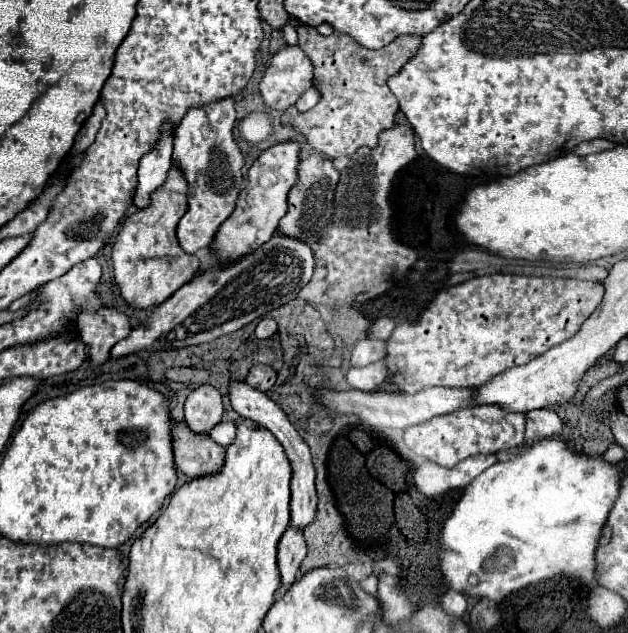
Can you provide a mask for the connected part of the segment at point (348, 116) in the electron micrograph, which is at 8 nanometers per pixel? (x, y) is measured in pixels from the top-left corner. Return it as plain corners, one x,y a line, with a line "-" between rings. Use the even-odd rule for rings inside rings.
299,26
299,48
311,56
313,64
313,86
319,90
321,100
309,112
299,114
291,120
291,126
305,136
313,150
321,152
327,158
351,156
361,146
373,148
377,144
377,136
393,128
395,114
399,110
397,98
385,86
389,76
399,72
403,64
415,56
421,46
419,36
399,36
391,44
381,50
367,50
357,44
353,38
333,32
331,36
317,34
311,26

